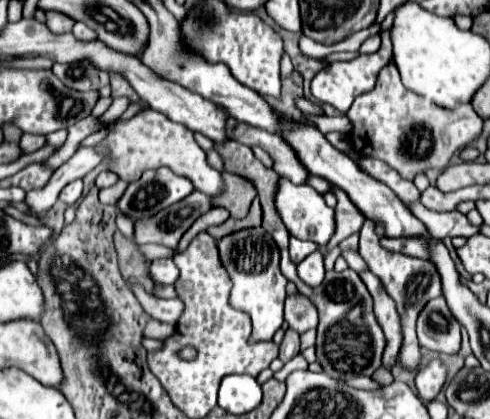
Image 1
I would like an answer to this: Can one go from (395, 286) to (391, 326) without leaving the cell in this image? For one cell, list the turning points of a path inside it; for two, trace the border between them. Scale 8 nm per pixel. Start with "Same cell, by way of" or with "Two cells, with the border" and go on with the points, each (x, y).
Two cells, with the border (368, 270), (380, 279), (385, 292), (394, 300), (396, 311), (400, 316), (401, 347), (398, 356)

